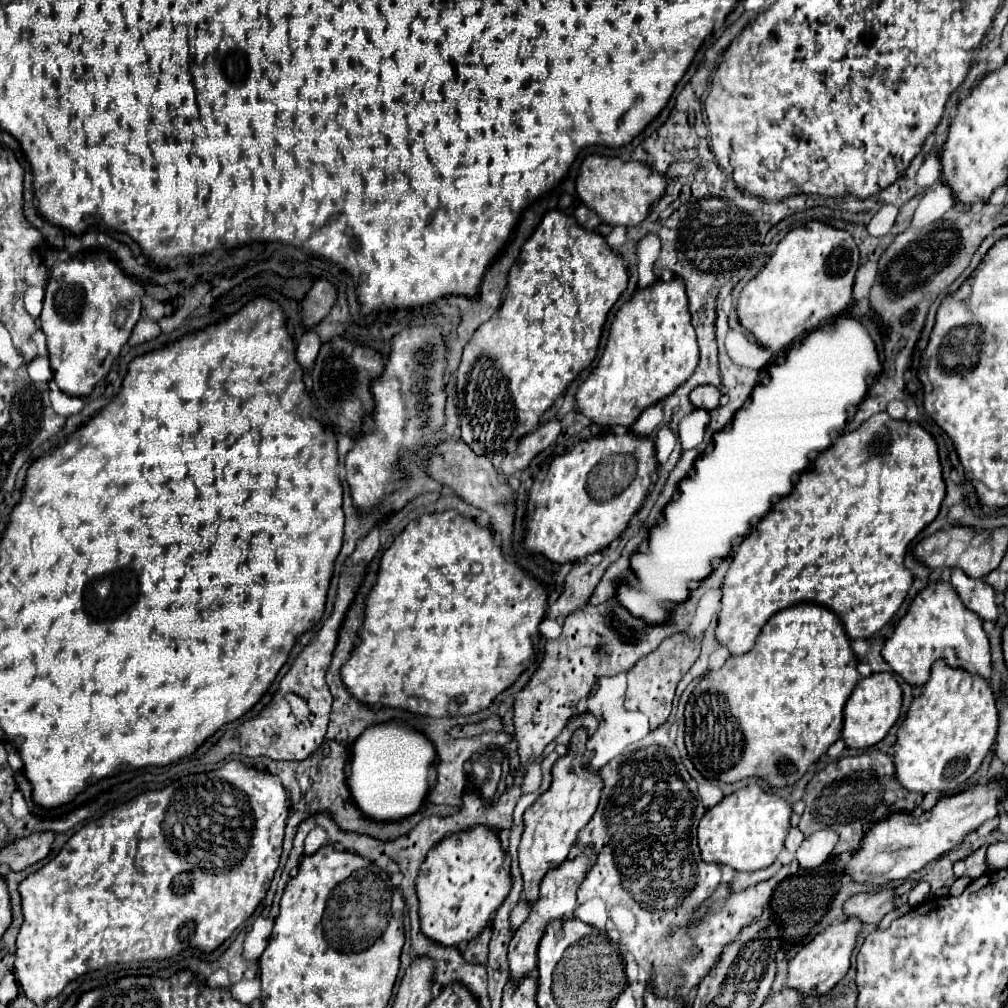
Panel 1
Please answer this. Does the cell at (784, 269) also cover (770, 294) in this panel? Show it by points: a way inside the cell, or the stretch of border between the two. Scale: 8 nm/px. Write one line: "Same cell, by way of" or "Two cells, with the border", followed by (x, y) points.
Same cell, by way of (781, 283)

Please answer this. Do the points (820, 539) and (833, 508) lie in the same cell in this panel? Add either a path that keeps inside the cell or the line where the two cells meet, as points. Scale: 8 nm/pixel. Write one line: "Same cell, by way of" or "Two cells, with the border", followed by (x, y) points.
Same cell, by way of (828, 520)

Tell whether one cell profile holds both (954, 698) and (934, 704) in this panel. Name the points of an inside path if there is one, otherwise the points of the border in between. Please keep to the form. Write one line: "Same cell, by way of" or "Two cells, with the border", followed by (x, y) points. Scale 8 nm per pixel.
Same cell, by way of (941, 696)

